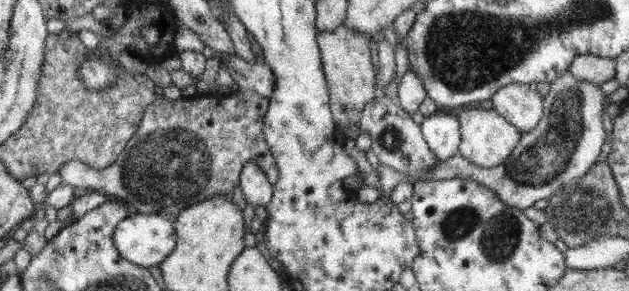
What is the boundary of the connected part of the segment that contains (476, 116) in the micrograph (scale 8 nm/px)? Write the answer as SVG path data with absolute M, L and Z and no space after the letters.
M465 109L456 116L460 125L459 153L472 164L482 168L494 168L512 154L522 133L494 109Z

